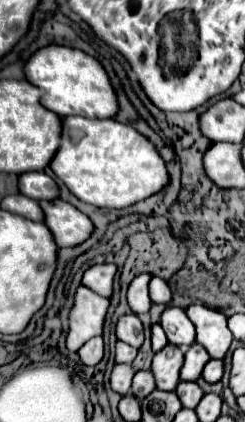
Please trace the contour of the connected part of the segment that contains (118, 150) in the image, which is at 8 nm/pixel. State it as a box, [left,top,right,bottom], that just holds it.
[51,117,171,209]

